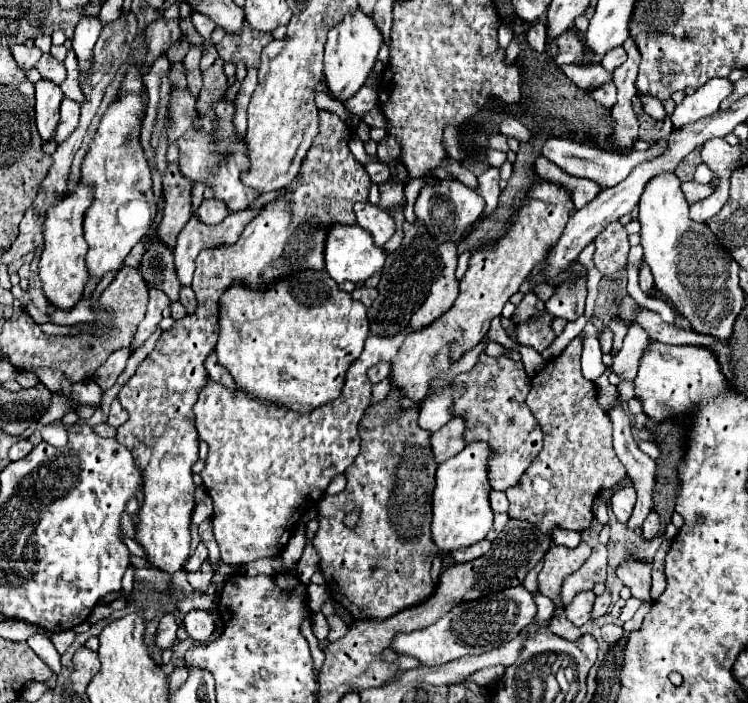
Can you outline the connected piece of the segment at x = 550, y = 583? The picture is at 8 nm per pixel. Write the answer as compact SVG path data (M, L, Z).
M582 541L576 549L568 549L562 545L552 545L544 557L544 567L538 575L538 589L552 601L558 601L558 587L564 577L574 573L592 553L592 547Z

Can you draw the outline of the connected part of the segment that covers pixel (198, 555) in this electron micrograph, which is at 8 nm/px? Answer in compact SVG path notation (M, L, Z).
M200 543L200 545L196 547L196 551L194 551L194 553L188 557L188 561L184 563L182 571L184 571L184 573L194 573L194 571L200 569L200 565L202 565L206 559L208 559L208 549L204 547L204 543Z

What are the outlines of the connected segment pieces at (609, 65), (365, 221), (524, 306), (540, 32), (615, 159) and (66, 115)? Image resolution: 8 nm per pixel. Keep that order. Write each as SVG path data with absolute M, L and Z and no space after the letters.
M618 45L618 47L610 49L610 51L602 57L602 63L600 63L600 65L602 65L606 71L614 71L614 69L620 67L624 61L626 61L626 51L624 51L622 45Z
M356 203L354 213L358 219L358 225L368 229L372 233L374 241L378 241L378 245L384 245L396 233L394 219L386 211L382 211L378 205Z
M526 293L522 303L516 307L516 313L512 315L512 321L514 323L522 323L528 317L532 317L534 313L542 311L542 309L544 309L544 301L538 295L534 295L534 293Z
M534 23L534 25L528 29L526 37L528 37L528 43L530 43L530 47L532 47L534 51L538 51L538 53L546 51L548 39L546 39L546 25L544 25L544 23Z
M550 137L544 147L542 147L542 155L546 159L550 159L552 163L556 163L562 171L574 175L574 177L584 177L584 179L592 179L592 181L598 181L606 187L614 187L618 185L620 181L624 181L634 167L638 167L640 163L646 163L646 161L652 161L654 157L658 157L660 153L664 153L664 139L660 139L658 143L654 143L648 151L630 151L630 153L610 153L606 149L600 149L600 147L594 147L594 149L588 149L586 145L574 145L572 141L566 141L566 139L556 139L556 137Z
M64 99L62 107L60 107L60 123L54 131L54 141L62 143L70 137L70 133L76 129L78 125L78 117L80 117L80 103Z

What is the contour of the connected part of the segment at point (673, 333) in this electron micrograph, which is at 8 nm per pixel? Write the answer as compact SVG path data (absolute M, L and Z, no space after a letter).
M650 309L636 311L634 323L638 323L648 333L650 339L660 341L660 343L670 343L670 345L708 345L708 347L712 347L718 353L718 363L722 365L722 373L726 377L730 377L730 365L726 365L730 349L726 349L726 343L714 341L714 337L700 335L696 331L684 331L684 329L678 329L676 325L668 325L668 323L664 323L660 319L658 313L654 313Z

